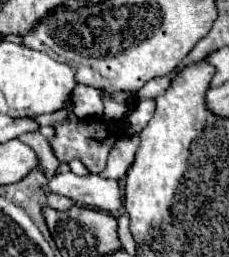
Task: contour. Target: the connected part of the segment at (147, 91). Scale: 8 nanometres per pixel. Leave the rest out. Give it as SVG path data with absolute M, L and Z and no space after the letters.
M161 76L161 78L153 78L153 80L149 80L139 92L137 92L137 96L139 96L139 100L143 100L143 98L157 98L157 96L161 96L167 88L169 88L169 78L167 76Z

